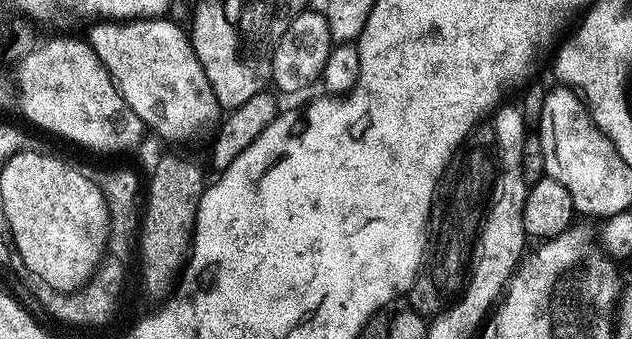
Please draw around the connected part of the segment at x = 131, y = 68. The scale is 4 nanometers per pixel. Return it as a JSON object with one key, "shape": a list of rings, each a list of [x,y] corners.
{"shape":[[[149,17],[144,21],[101,21],[87,34],[87,42],[99,61],[109,71],[127,105],[143,120],[146,128],[169,143],[189,143],[200,137],[204,131],[212,132],[219,123],[217,98],[195,57],[193,40],[177,23],[168,17]]]}

